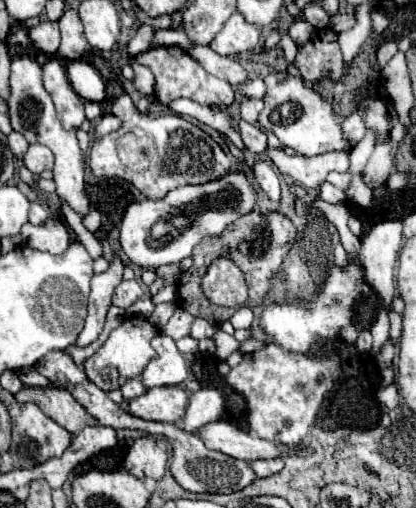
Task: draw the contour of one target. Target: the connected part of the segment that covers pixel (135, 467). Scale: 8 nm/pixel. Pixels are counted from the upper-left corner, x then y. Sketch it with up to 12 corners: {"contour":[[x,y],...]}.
{"contour":[[153,436],[129,448],[123,468],[161,480],[167,452]]}

